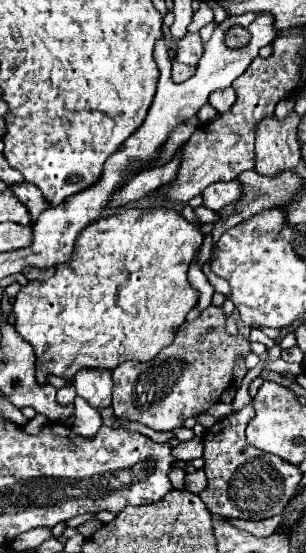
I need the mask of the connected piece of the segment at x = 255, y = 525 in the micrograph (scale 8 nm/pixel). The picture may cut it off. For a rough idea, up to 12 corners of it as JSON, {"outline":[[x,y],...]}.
{"outline":[[281,516],[265,520],[227,520],[253,536],[271,536]]}

